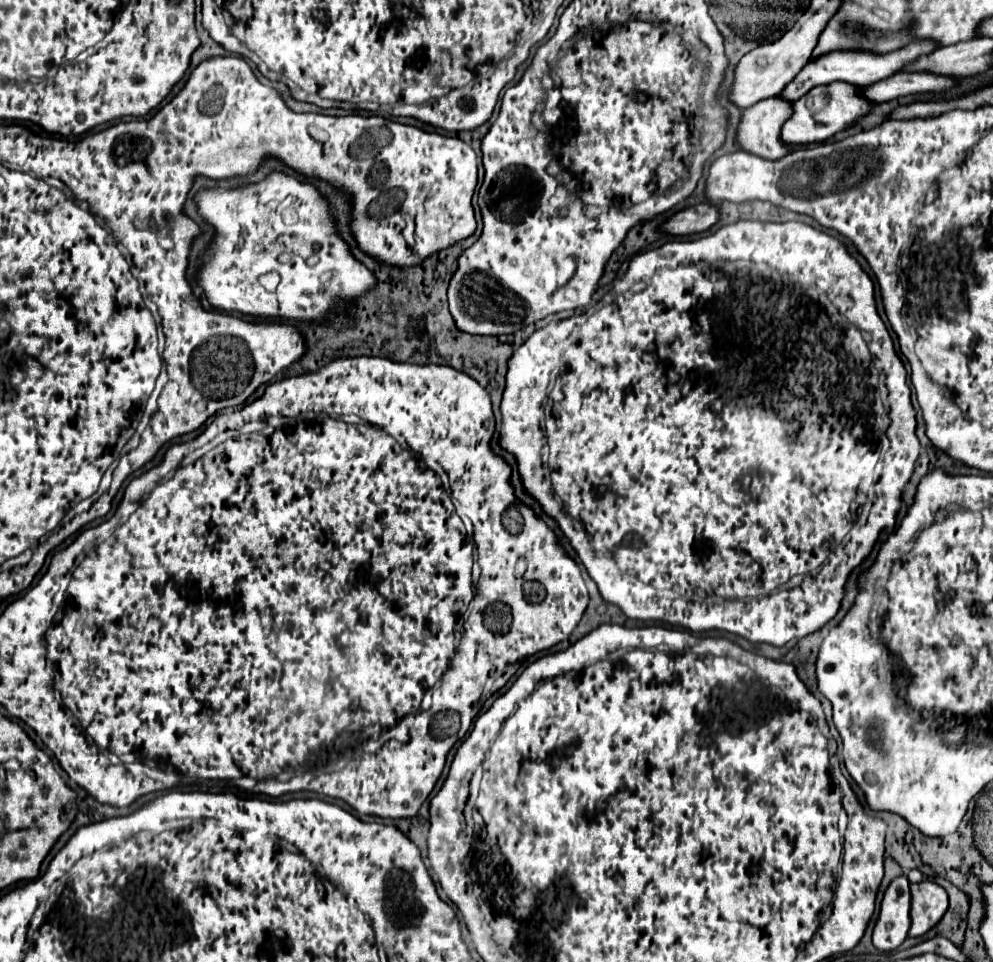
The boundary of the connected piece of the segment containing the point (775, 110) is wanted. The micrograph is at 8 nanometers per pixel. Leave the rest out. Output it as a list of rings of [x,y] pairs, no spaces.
[[[776,95],[744,109],[738,127],[738,141],[742,149],[764,159],[774,159],[788,153],[788,149],[780,143],[780,129],[794,113],[792,105],[792,101]]]

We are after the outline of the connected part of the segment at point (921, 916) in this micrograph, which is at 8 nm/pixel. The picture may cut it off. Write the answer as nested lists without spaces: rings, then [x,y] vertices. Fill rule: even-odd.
[[[930,879],[912,883],[910,893],[912,893],[910,937],[920,937],[942,919],[942,915],[948,909],[948,895],[940,885],[936,885]]]

